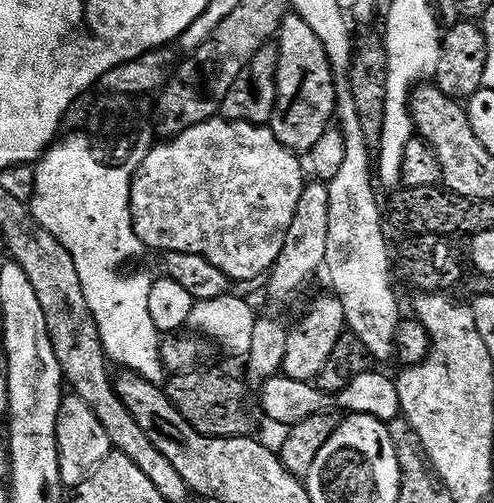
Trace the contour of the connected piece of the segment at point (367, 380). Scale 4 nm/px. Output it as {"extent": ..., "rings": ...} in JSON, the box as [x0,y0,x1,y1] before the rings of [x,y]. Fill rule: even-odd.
{"extent":[259,369,401,427],"rings":[[[373,369],[355,377],[347,389],[340,391],[335,397],[335,401],[332,396],[321,391],[314,384],[299,382],[283,373],[264,380],[261,387],[263,389],[261,395],[259,391],[259,403],[264,416],[266,413],[271,420],[283,427],[305,423],[316,415],[330,412],[332,403],[337,403],[338,407],[345,409],[348,414],[375,416],[384,423],[393,422],[401,413],[401,401],[396,382],[391,377],[389,379],[381,373],[376,373],[376,370]]]}

